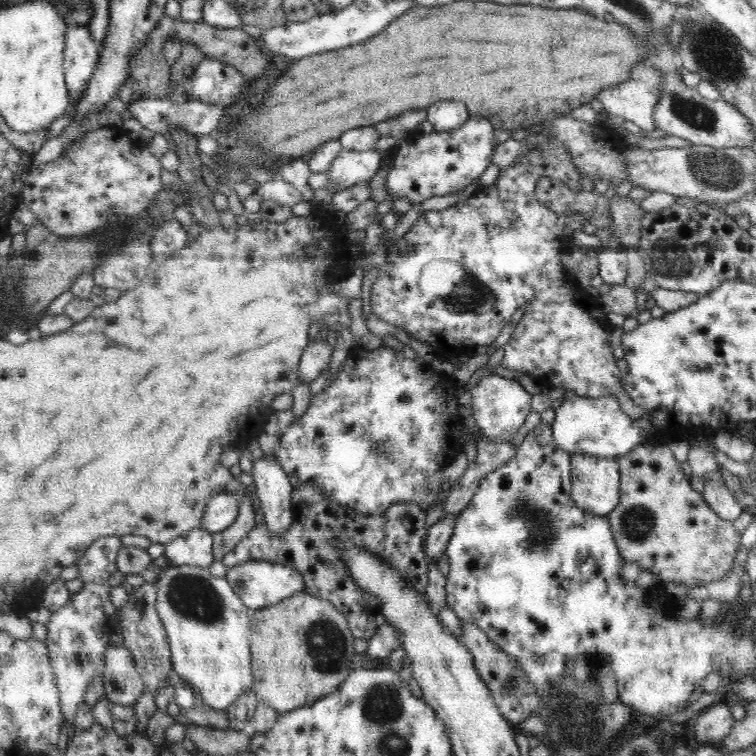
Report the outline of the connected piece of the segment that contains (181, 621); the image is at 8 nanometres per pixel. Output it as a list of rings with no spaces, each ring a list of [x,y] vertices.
[[[178,566],[160,573],[157,586],[156,608],[168,635],[172,668],[182,682],[202,698],[204,705],[216,710],[228,708],[234,700],[253,686],[251,650],[248,640],[250,620],[248,607],[223,577],[216,577],[206,568]]]

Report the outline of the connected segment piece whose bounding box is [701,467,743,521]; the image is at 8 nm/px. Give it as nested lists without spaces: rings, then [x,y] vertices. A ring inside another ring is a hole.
[[[721,468],[714,470],[708,480],[704,480],[704,490],[701,492],[708,506],[724,520],[734,521],[743,512],[743,507],[734,498],[732,491],[728,490],[722,479]]]

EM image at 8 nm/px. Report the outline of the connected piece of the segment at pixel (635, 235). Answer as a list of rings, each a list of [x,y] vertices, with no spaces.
[[[628,195],[614,196],[610,200],[609,212],[613,220],[613,241],[623,249],[626,246],[636,248],[641,237],[641,222],[646,216],[641,204],[632,202]]]

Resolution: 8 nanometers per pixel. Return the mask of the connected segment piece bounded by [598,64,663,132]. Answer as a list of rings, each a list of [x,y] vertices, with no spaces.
[[[640,64],[636,66],[630,82],[604,90],[598,94],[598,101],[607,114],[630,120],[643,131],[650,132],[656,128],[654,106],[662,94],[662,74],[646,64]]]

